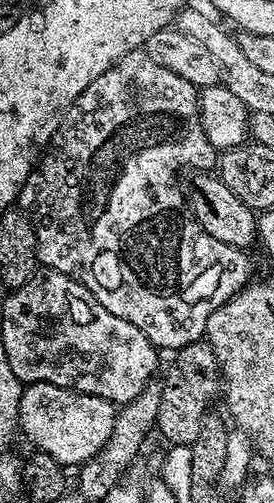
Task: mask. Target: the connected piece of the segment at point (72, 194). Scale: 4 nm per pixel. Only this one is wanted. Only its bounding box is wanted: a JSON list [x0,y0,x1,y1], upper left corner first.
[19,49,253,352]

